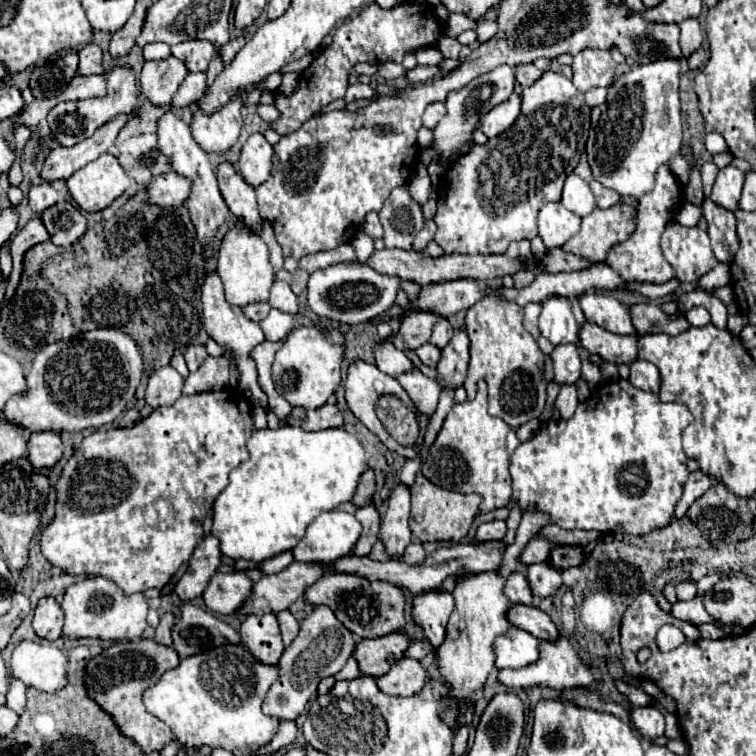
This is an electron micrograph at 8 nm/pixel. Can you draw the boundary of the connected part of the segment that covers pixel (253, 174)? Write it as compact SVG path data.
M260 133L250 135L248 141L244 143L238 169L244 181L248 181L248 185L252 185L254 189L258 189L270 177L272 155L274 155L272 145Z

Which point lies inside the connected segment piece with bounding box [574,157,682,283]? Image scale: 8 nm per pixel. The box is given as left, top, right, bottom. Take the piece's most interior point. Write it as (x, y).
(639, 258)

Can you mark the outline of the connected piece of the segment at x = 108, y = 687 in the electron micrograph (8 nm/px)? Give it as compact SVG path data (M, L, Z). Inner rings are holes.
M138 639L138 641L116 641L114 645L106 647L100 655L92 657L86 665L84 685L88 697L96 701L110 717L116 721L120 733L136 741L144 753L160 751L164 745L174 741L170 727L160 721L158 717L150 715L142 703L142 691L154 685L160 675L168 669L174 669L180 663L180 657L172 647L160 645L154 639Z

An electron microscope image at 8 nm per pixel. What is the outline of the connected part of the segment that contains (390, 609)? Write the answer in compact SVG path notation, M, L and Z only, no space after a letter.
M330 573L320 577L306 593L306 603L310 605L328 605L340 623L350 629L358 639L376 639L400 631L406 623L404 609L406 599L398 585L388 581L368 581L366 577L354 573Z

